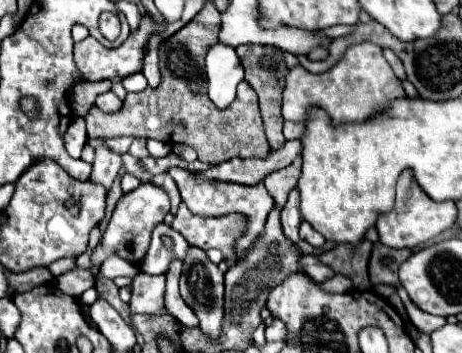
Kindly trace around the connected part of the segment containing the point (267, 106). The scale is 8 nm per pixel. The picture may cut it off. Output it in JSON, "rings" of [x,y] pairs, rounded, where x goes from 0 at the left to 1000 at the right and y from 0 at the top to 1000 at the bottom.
{"rings":[[[528,125],[511,136],[511,153],[532,198],[532,232],[554,255],[563,278],[563,312],[567,312],[567,340],[576,363],[576,385],[584,402],[589,425],[602,425],[615,414],[619,391],[610,380],[610,323],[606,323],[606,289],[610,289],[610,249],[619,238],[619,210],[628,204],[623,187],[615,181],[615,147],[593,130],[558,130],[558,125]]]}

